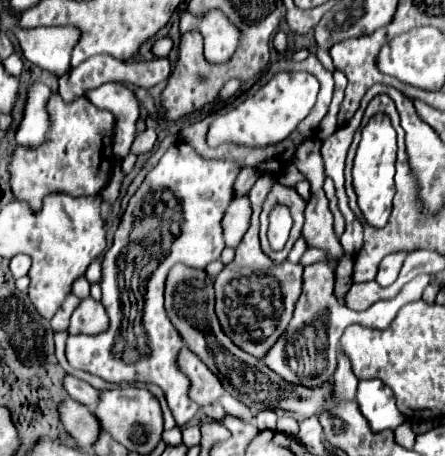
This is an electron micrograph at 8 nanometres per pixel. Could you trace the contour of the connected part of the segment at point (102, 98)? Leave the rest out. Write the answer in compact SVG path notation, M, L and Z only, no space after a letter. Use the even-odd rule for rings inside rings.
M106 83L98 89L88 91L88 99L116 117L112 151L116 157L126 157L136 135L136 121L140 115L138 101L134 93L122 83Z

